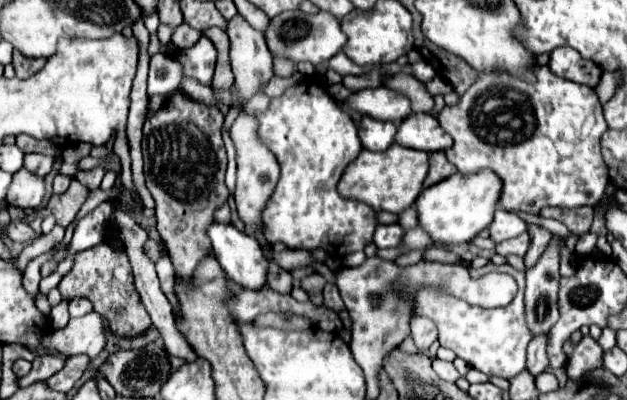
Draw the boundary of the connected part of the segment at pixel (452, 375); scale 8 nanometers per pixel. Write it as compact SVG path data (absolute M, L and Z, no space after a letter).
M434 359L432 361L432 367L434 367L434 371L444 379L444 381L450 381L450 383L456 383L462 375L456 371L456 367L452 365L452 363L448 363L448 361L440 361L440 359Z

